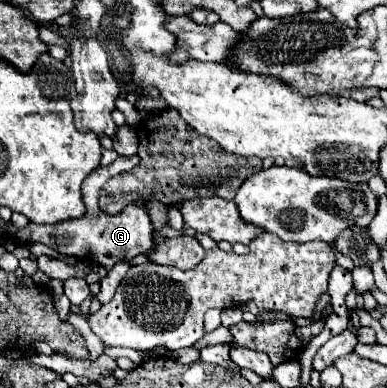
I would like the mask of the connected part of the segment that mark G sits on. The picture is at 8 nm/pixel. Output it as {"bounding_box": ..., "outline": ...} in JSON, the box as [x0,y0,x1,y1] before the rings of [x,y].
{"bounding_box":[16,155,152,271],"outline":[[[134,155],[134,157],[118,157],[108,167],[100,167],[84,183],[84,203],[86,203],[88,211],[82,219],[70,219],[66,223],[56,223],[54,227],[28,223],[22,231],[18,231],[18,235],[16,235],[18,241],[20,243],[28,243],[28,241],[44,243],[44,245],[52,247],[54,251],[58,251],[60,255],[76,257],[76,259],[82,259],[84,263],[98,263],[106,271],[110,271],[118,261],[130,261],[136,255],[146,253],[152,247],[152,223],[146,213],[146,201],[134,201],[134,203],[126,205],[118,215],[108,215],[98,207],[98,193],[104,187],[104,183],[118,173],[130,171],[138,163],[140,163],[140,157]]]}

